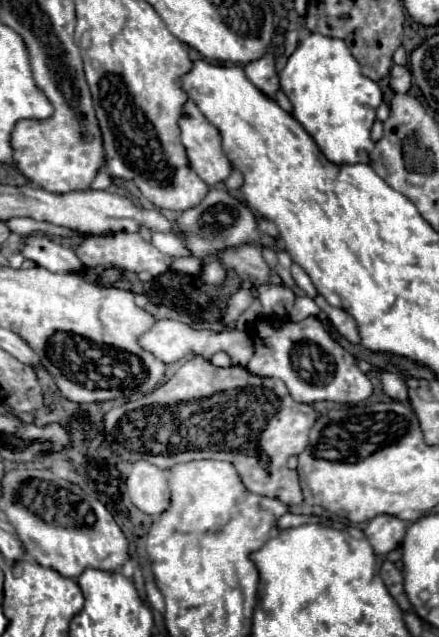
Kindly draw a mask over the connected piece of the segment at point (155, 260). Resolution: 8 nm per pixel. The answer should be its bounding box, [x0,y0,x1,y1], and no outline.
[75,232,167,276]

